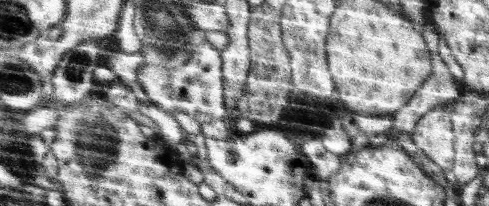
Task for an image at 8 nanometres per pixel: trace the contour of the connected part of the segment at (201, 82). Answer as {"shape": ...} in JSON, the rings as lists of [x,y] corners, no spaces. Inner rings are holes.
{"shape":[[[202,40],[192,47],[191,58],[183,66],[163,66],[163,64],[145,64],[137,72],[137,82],[145,90],[147,98],[157,104],[163,112],[187,112],[197,122],[213,122],[225,116],[223,92],[221,92],[221,58],[219,50],[209,42]]]}

